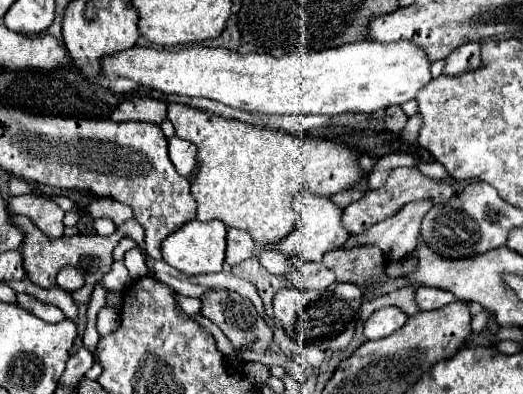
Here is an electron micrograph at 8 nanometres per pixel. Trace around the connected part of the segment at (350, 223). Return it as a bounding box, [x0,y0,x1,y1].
[343,167,455,235]

